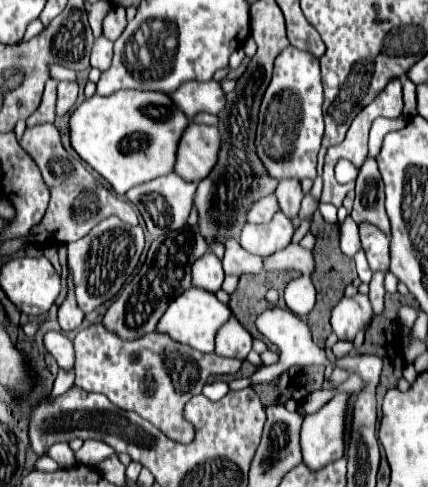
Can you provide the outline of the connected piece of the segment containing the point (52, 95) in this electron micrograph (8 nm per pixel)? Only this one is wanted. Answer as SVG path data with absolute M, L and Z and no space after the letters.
M50 79L46 83L46 91L44 91L40 107L26 119L28 127L38 125L38 123L54 123L54 117L56 117L56 85L58 85L56 79Z

